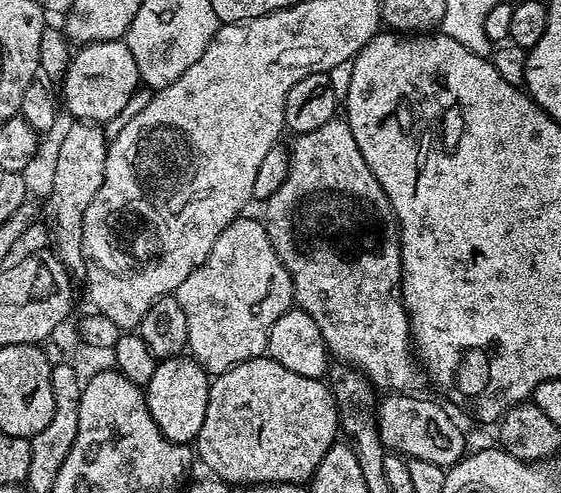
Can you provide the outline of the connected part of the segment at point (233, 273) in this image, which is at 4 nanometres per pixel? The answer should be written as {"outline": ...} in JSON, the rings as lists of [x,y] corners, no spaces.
{"outline":[[[240,218],[221,230],[205,262],[197,266],[173,294],[181,302],[181,310],[185,310],[185,323],[189,325],[187,346],[191,359],[196,360],[207,373],[218,374],[266,353],[269,330],[273,322],[277,322],[277,318],[281,318],[281,314],[292,307],[295,291],[291,285],[291,275],[273,250],[266,223],[262,219]]]}

